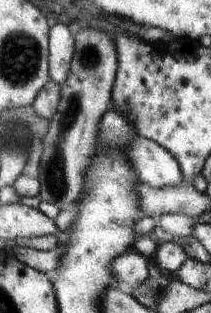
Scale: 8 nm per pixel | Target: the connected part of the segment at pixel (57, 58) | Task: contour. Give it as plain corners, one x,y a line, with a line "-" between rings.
57,23
48,32
48,65
50,80
58,85
67,80
74,53
75,28

